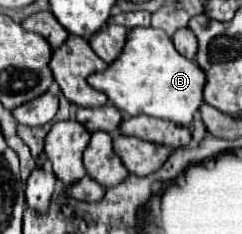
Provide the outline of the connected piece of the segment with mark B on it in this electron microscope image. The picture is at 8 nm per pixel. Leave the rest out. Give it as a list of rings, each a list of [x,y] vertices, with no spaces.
[[[135,28],[127,34],[127,46],[123,54],[105,72],[97,72],[87,82],[105,92],[107,98],[125,116],[155,116],[177,126],[193,126],[193,116],[203,104],[203,86],[207,84],[207,74],[197,62],[181,56],[173,40],[157,28]]]

